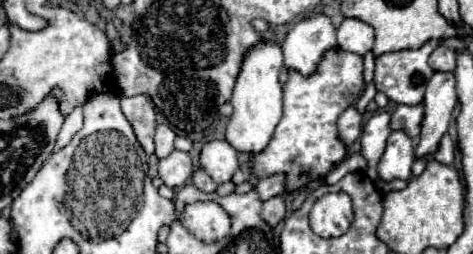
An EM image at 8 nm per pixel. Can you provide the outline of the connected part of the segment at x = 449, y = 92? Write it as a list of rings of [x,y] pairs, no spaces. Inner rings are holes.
[[[435,72],[427,82],[427,92],[423,98],[425,116],[421,122],[421,136],[415,148],[415,156],[431,156],[437,150],[441,136],[447,132],[451,112],[457,104],[455,78],[453,74]]]

